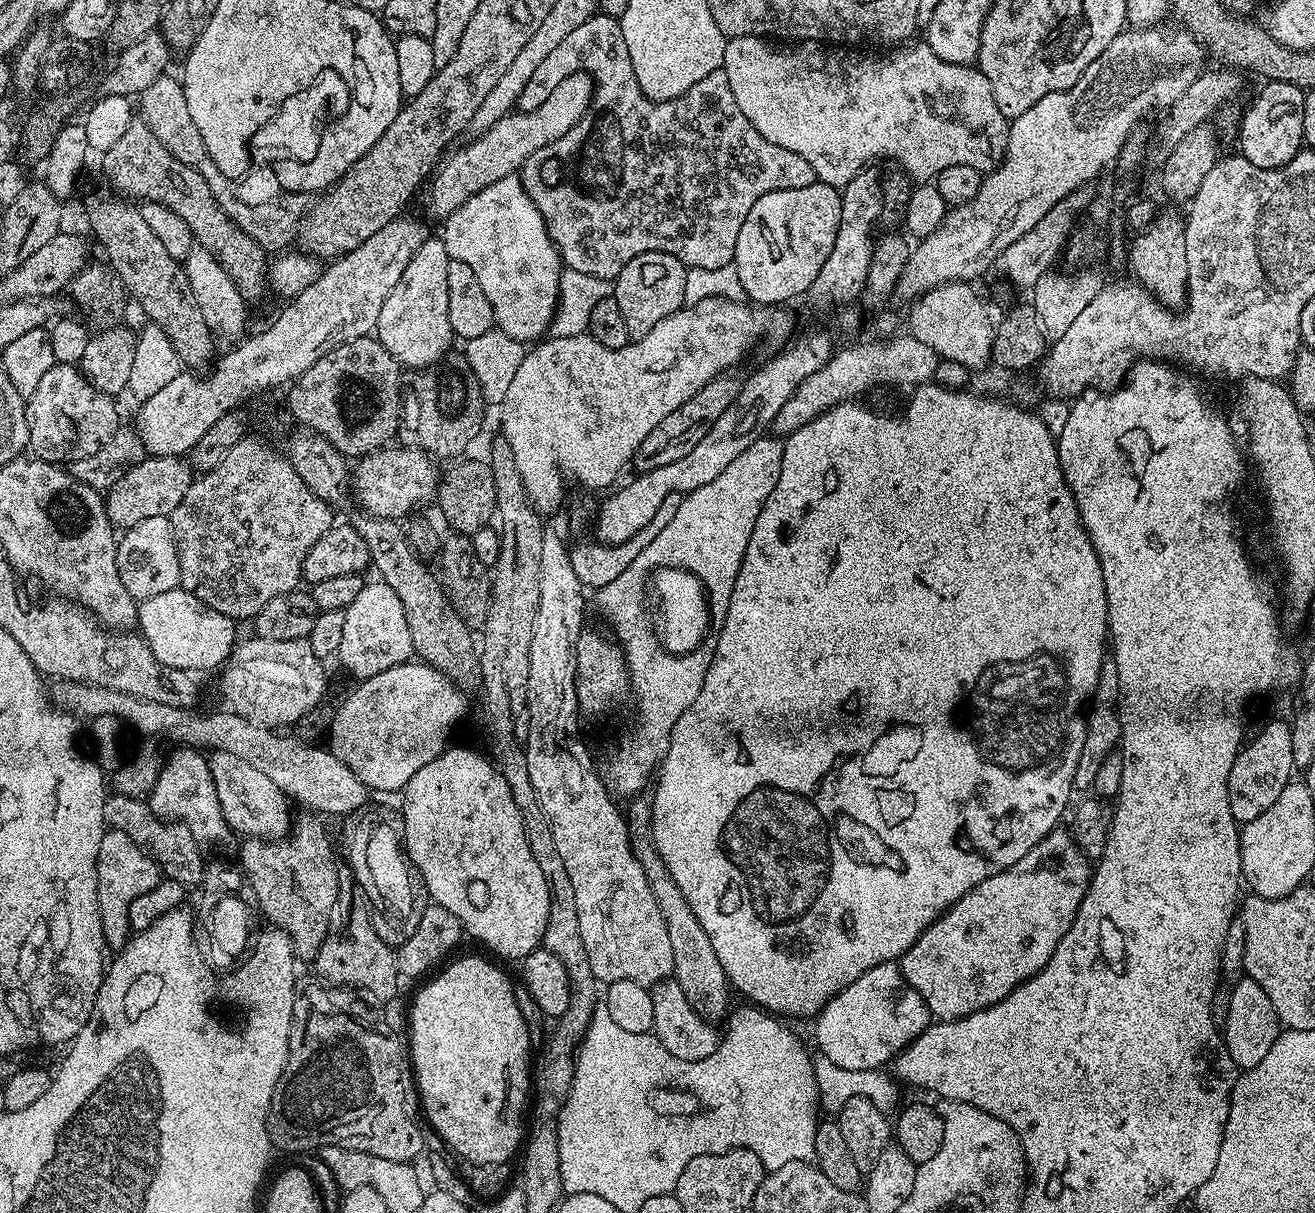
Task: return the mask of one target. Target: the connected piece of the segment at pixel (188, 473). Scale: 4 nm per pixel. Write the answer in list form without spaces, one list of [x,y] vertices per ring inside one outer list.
[[[148,456],[128,468],[106,492],[104,509],[117,529],[127,530],[146,518],[171,517],[172,511],[186,498],[194,479],[194,469],[187,459],[178,456]]]

